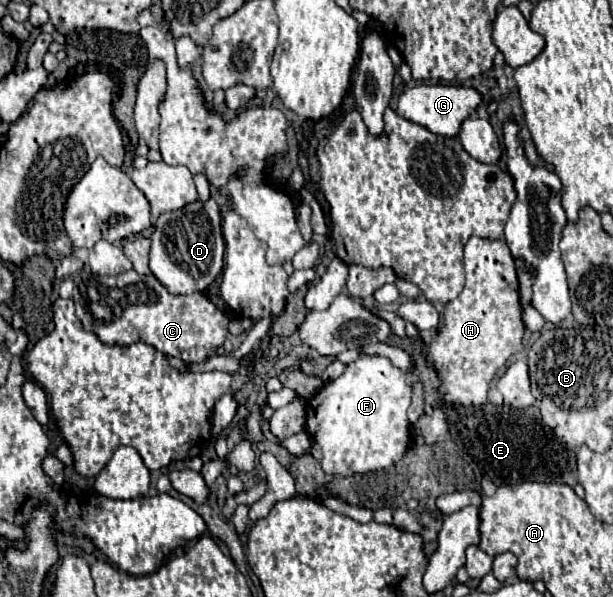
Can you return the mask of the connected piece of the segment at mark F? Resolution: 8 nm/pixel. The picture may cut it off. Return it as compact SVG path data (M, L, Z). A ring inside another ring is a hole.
M365 355L349 363L343 375L339 375L335 381L325 383L321 391L307 401L305 427L323 449L323 459L321 459L323 471L331 475L353 475L353 473L385 469L401 461L411 441L411 425L407 421L409 405L411 405L409 373L397 369L387 357Z

